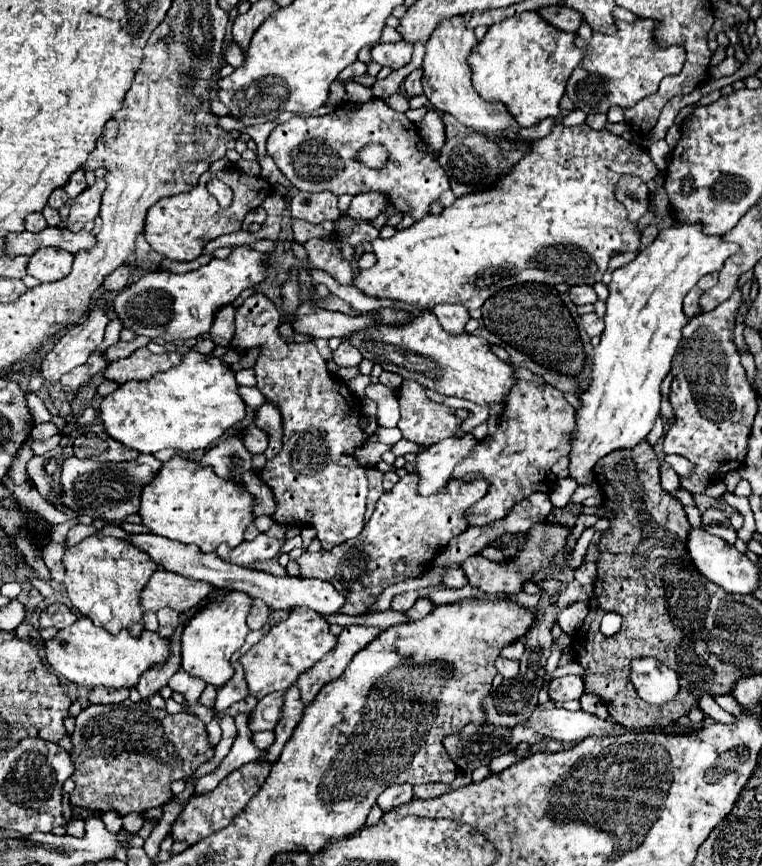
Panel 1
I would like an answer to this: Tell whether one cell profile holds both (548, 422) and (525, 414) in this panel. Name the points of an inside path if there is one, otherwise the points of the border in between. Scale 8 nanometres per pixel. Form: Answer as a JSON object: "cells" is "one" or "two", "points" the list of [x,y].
{"cells":"one","points":[[536,420]]}

